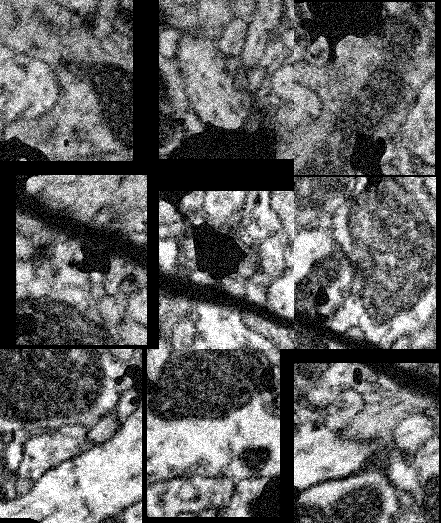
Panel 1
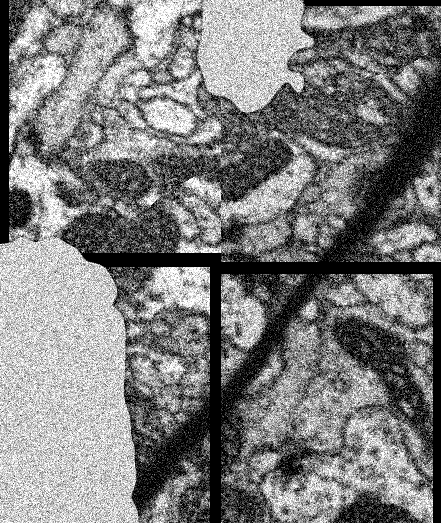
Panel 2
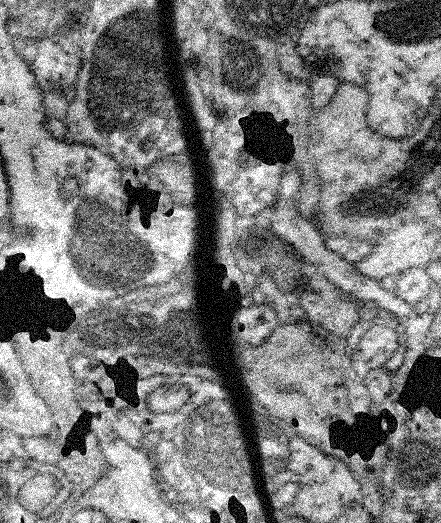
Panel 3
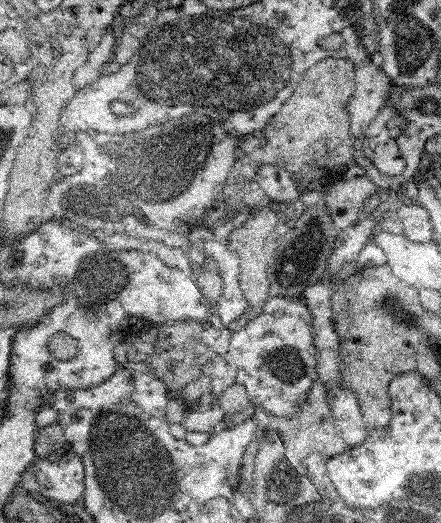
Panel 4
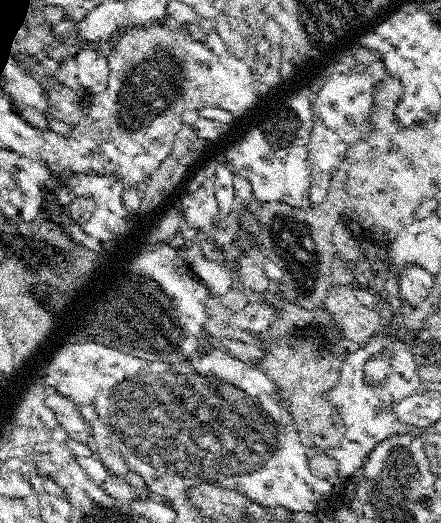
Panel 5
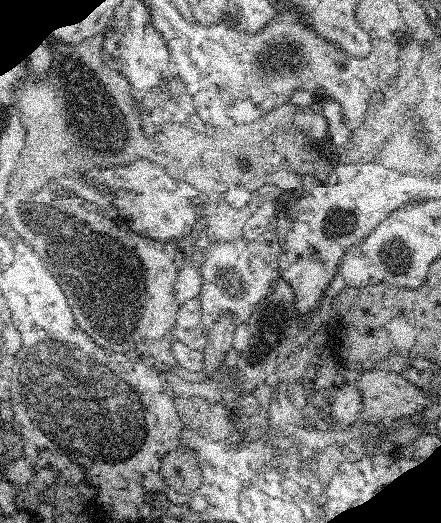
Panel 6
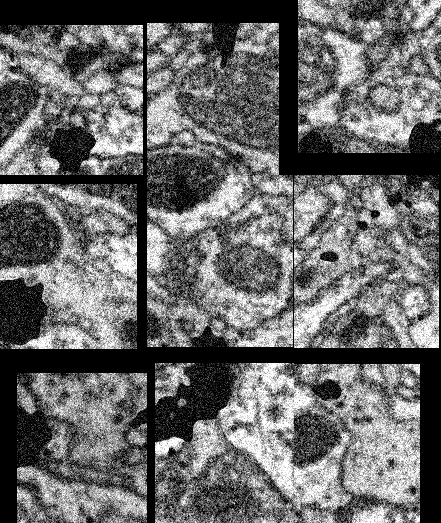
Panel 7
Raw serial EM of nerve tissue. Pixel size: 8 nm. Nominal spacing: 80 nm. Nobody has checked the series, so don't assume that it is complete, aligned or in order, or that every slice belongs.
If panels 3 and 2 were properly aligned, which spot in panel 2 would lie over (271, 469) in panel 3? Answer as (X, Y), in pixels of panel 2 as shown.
(387, 99)

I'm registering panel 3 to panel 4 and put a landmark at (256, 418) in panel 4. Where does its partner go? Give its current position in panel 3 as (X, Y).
(209, 124)

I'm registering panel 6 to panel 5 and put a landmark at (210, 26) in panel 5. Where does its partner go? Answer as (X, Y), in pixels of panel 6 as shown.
(372, 43)

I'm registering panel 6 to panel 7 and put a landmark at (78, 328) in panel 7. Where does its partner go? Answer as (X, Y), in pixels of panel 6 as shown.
(205, 120)

